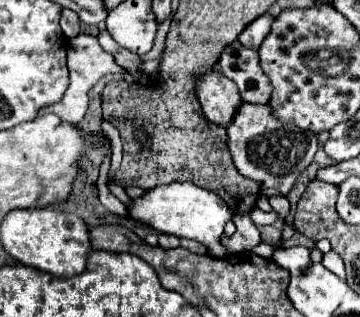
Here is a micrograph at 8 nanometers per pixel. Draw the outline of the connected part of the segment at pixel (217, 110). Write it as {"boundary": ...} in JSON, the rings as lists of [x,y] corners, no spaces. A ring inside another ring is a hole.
{"boundary":[[[217,69],[207,71],[203,79],[197,81],[197,99],[201,103],[203,115],[221,127],[227,127],[241,105],[237,85]]]}

